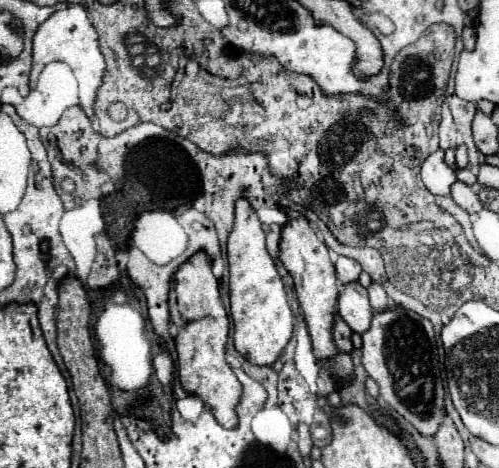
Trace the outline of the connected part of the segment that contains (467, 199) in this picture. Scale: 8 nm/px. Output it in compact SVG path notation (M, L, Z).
M459 180L451 186L451 196L467 212L479 212L483 208L481 202L479 202L479 198L477 198L477 194L473 192L473 188L467 186L467 184L463 184L463 182L459 182Z

